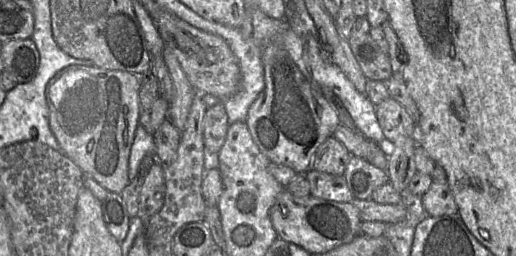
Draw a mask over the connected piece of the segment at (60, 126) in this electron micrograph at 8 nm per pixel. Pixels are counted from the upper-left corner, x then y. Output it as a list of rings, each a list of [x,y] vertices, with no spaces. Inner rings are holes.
[[[71,65],[46,87],[49,127],[63,154],[110,193],[121,195],[130,183],[128,165],[141,113],[141,76],[93,65]]]

